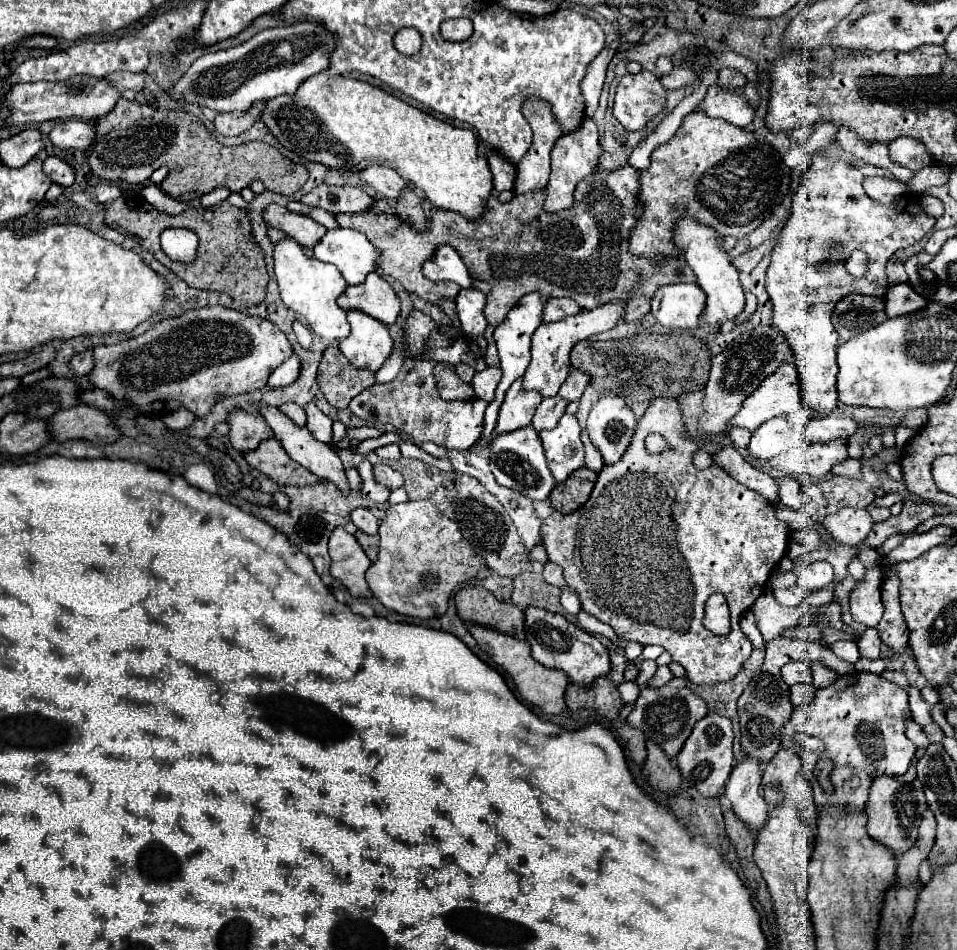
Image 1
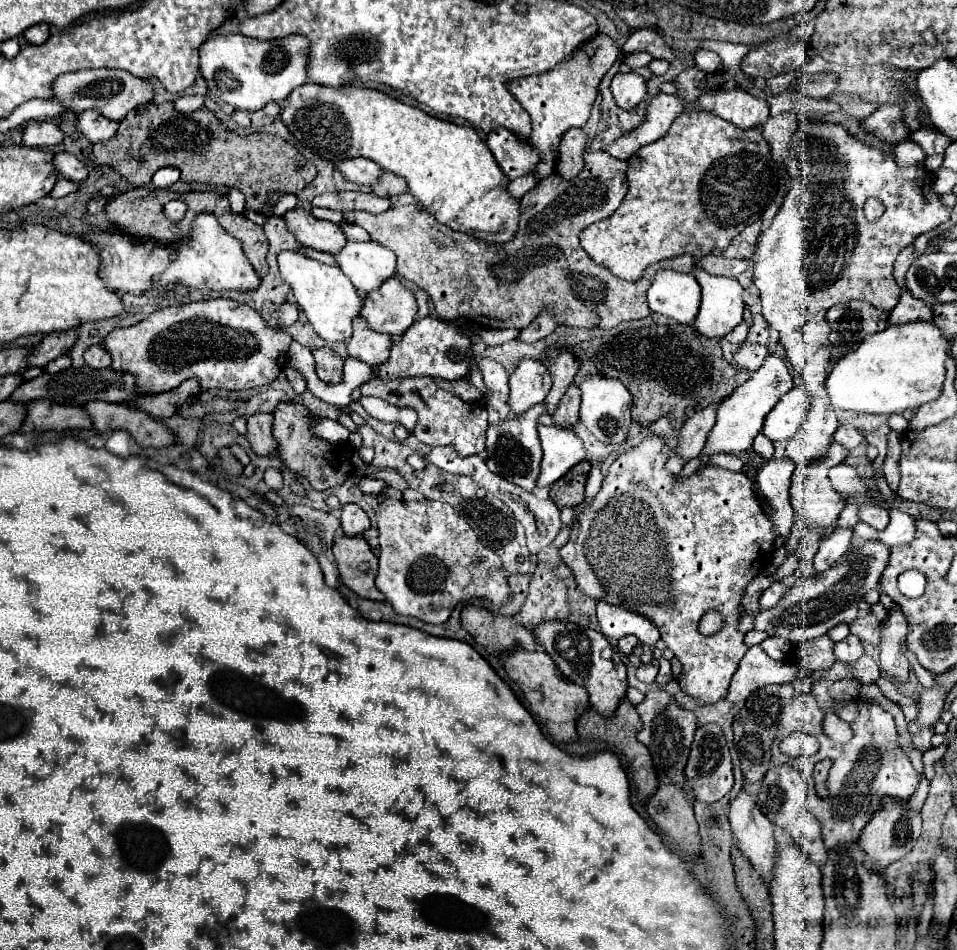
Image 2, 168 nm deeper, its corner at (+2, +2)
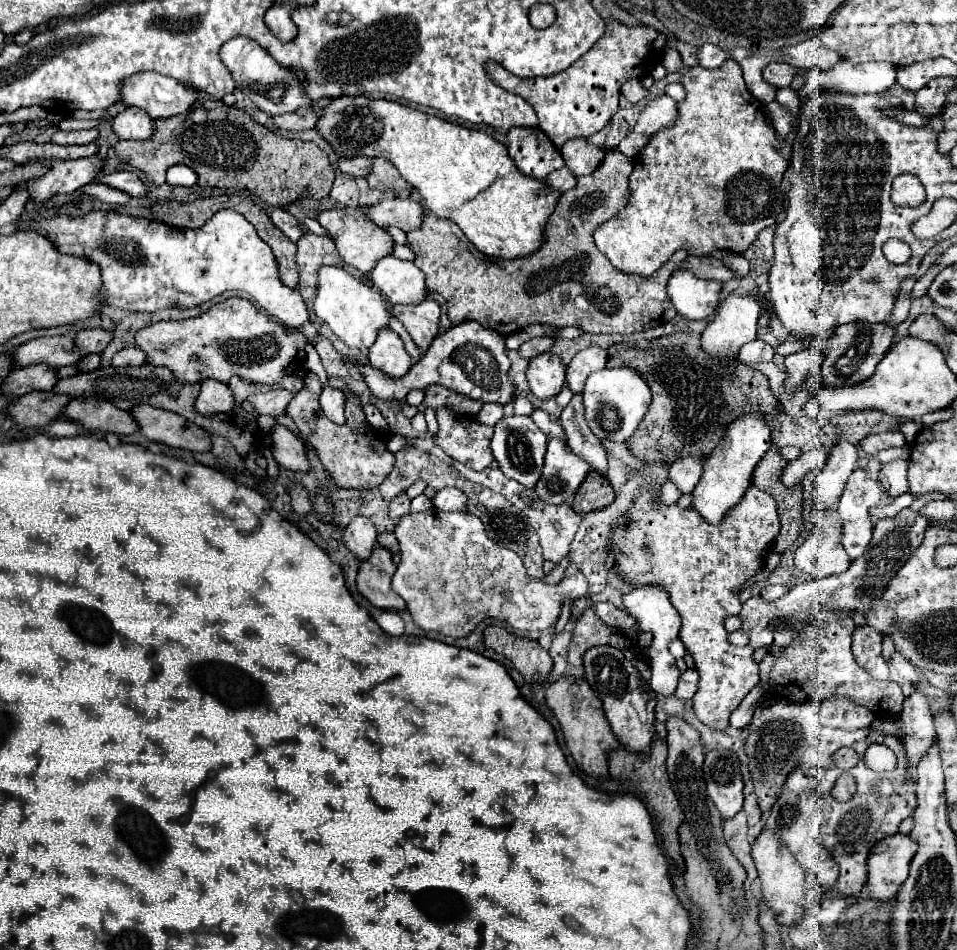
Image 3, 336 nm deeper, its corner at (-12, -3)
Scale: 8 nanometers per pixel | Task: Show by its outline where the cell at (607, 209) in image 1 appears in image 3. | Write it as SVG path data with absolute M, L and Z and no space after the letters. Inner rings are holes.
M608 150L606 156L604 156L604 160L602 160L602 164L600 164L592 174L580 176L580 178L578 178L578 186L576 186L574 190L568 190L568 192L562 194L562 198L560 198L554 214L550 216L550 220L548 220L548 224L546 224L546 234L544 234L544 236L546 236L546 242L544 242L542 250L538 250L538 252L534 252L534 254L530 254L530 256L526 256L526 258L520 258L520 260L500 260L500 262L498 262L496 258L488 258L488 256L480 254L480 252L468 242L466 234L464 234L452 220L444 220L444 218L438 218L438 216L434 216L434 214L426 214L426 218L424 218L424 222L422 222L422 228L408 232L408 242L410 242L408 246L416 252L416 266L418 266L418 268L424 272L424 276L426 276L426 288L428 288L428 292L438 292L438 294L444 296L444 300L446 300L446 304L448 304L448 316L450 316L452 324L460 324L460 322L466 322L466 320L476 320L478 324L482 324L482 326L486 326L486 328L492 328L492 330L496 330L496 332L502 334L502 336L514 334L514 332L518 332L520 328L524 328L524 326L528 326L528 324L534 324L534 322L552 324L552 326L560 326L560 328L576 326L576 328L580 328L582 332L590 332L590 334L632 334L632 332L640 332L640 330L646 330L646 328L650 328L650 326L656 326L656 324L660 324L660 322L672 320L672 318L676 316L676 310L674 310L674 306L672 306L672 302L670 302L670 298L668 298L668 294L666 294L666 282L668 282L670 274L686 260L686 256L688 256L686 250L676 250L676 254L672 254L670 260L668 260L662 268L658 268L650 278L638 278L638 274L636 274L636 276L630 276L630 274L622 274L622 270L614 270L614 266L610 266L610 260L608 260L600 250L596 250L596 244L594 244L594 238L592 238L594 230L596 230L604 220L616 216L616 214L626 206L628 196L630 196L628 176L630 176L630 172L632 172L632 166L634 166L634 164L632 164L632 158L624 156L620 150Z

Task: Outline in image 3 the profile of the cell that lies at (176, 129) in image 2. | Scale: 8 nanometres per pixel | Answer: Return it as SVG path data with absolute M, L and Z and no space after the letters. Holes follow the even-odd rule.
M222 100L196 102L190 112L156 120L154 134L148 140L120 140L116 156L132 168L146 174L148 182L160 186L166 182L166 170L174 164L186 164L198 174L198 186L248 190L270 206L286 207L300 198L324 198L334 182L334 168L326 152L314 142L290 140L258 124L250 114Z

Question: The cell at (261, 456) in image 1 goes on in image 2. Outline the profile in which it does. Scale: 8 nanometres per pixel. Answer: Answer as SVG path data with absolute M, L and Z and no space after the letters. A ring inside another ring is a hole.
M280 403L274 411L272 437L276 441L276 457L284 463L284 467L288 467L294 475L308 479L308 483L316 491L326 491L326 489L338 487L354 473L354 465L350 461L352 447L350 447L350 443L332 445L332 443L318 439L310 431L312 419L314 419L314 415L306 407L298 405L298 403Z

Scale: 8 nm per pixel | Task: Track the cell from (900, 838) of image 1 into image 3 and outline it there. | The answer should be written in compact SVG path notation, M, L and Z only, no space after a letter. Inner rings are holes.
M894 834L872 846L868 856L868 896L884 902L896 896L908 878L908 866L918 846L910 836Z

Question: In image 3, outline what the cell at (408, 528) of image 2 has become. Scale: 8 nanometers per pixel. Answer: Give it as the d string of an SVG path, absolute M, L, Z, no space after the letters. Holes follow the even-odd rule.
M434 508L434 512L428 510L420 514L408 514L398 520L394 534L400 542L402 562L398 564L392 578L392 588L404 598L416 626L426 632L442 632L444 636L464 638L486 618L496 618L520 632L544 632L558 622L562 604L566 600L576 600L588 596L590 592L590 584L582 572L566 576L558 584L546 584L542 580L530 578L522 558L510 548L488 538L482 520L470 512L442 512Z

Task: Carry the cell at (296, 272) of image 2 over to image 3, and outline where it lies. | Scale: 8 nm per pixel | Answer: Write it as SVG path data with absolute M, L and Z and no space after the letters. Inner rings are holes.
M322 266L318 272L318 294L314 300L314 314L326 322L332 332L342 338L348 346L370 348L376 342L376 336L390 322L390 312L386 308L386 298L378 288L364 284L362 280L348 274L338 266Z

